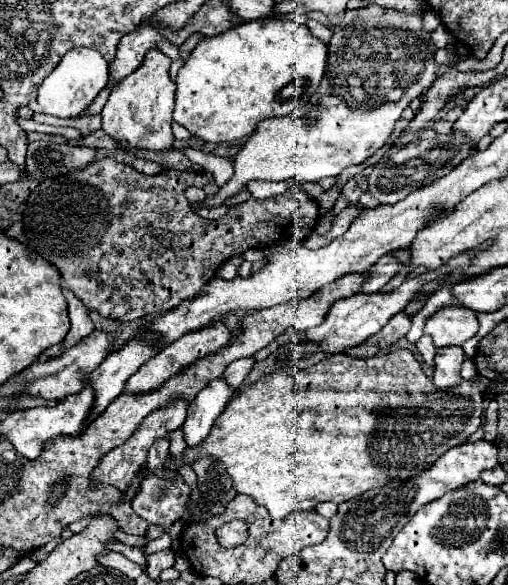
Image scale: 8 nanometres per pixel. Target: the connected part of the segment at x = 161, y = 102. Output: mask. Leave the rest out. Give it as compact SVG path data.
M149 50L143 64L113 88L105 108L101 110L101 118L103 130L121 150L141 148L163 152L173 148L175 136L171 132L171 114L175 106L175 84L169 78L169 66L171 60L161 50Z

